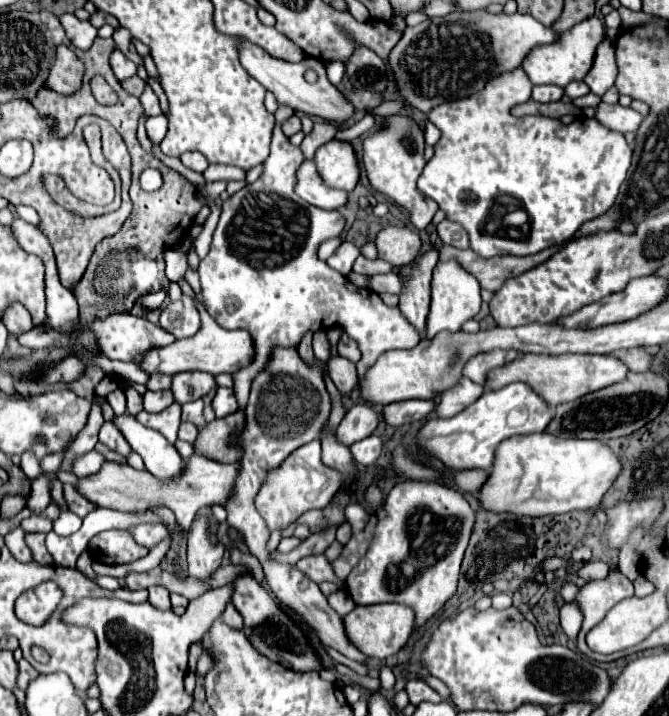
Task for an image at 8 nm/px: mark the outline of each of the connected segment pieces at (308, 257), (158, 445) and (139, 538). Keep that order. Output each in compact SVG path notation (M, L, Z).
M276 126L264 174L222 204L212 250L198 268L208 314L226 330L240 328L252 334L252 364L232 374L238 410L244 410L252 378L268 362L272 346L296 348L306 330L316 332L342 326L358 342L362 352L356 364L358 376L382 352L412 348L420 342L418 330L402 316L398 306L386 306L376 292L356 288L326 262L318 260L318 246L328 238L338 238L346 226L346 218L340 212L308 206L294 192L296 170L302 162L300 147L292 146Z
M132 414L114 416L112 422L124 434L130 448L140 454L146 464L146 470L152 472L156 478L176 476L184 468L184 460L180 458L176 448L166 442L162 434L156 434L156 430L140 426L140 422L136 422Z
M140 524L140 526L134 526L130 530L132 530L136 542L140 542L146 548L154 548L164 536L168 536L166 528L160 524Z

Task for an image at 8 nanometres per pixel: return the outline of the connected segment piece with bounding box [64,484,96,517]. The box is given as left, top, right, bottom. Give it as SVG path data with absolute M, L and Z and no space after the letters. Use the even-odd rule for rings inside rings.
M64 484L64 498L68 502L69 510L81 517L85 517L96 508L94 503L78 494L76 488L72 488L70 484Z

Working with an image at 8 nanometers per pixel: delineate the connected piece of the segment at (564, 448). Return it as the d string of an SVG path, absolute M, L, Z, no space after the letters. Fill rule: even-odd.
M546 432L512 436L496 448L492 472L474 496L492 514L552 516L586 508L598 510L616 474L620 474L620 462L602 442L556 438Z

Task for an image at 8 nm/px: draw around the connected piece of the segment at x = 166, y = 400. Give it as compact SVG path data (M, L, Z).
M164 390L164 392L144 392L142 396L142 406L146 412L162 412L164 408L168 408L172 404L172 392Z

